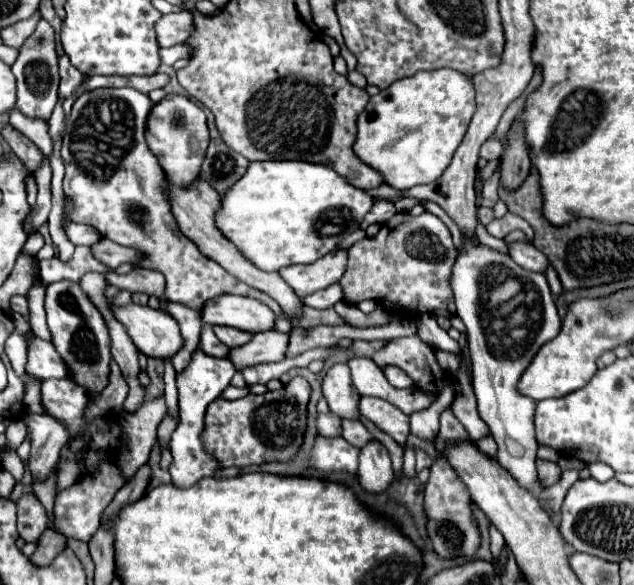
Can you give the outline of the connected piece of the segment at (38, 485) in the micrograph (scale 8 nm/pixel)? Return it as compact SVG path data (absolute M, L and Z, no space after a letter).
M55 469L50 474L49 478L47 478L47 480L35 480L32 483L34 494L38 497L47 511L47 516L49 516L49 528L51 528L51 530L55 530L55 526L53 525L53 507L55 495L57 494L56 485L57 482Z

